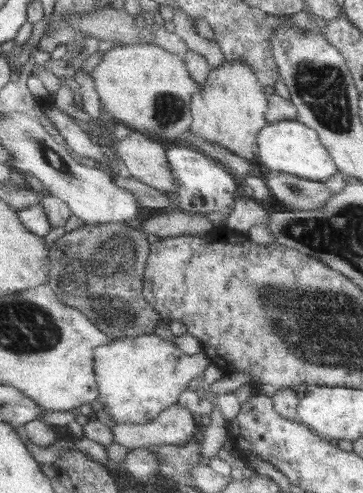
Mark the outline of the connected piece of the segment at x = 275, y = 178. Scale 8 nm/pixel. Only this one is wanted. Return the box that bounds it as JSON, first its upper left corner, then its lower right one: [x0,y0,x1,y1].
[263,171,328,210]

